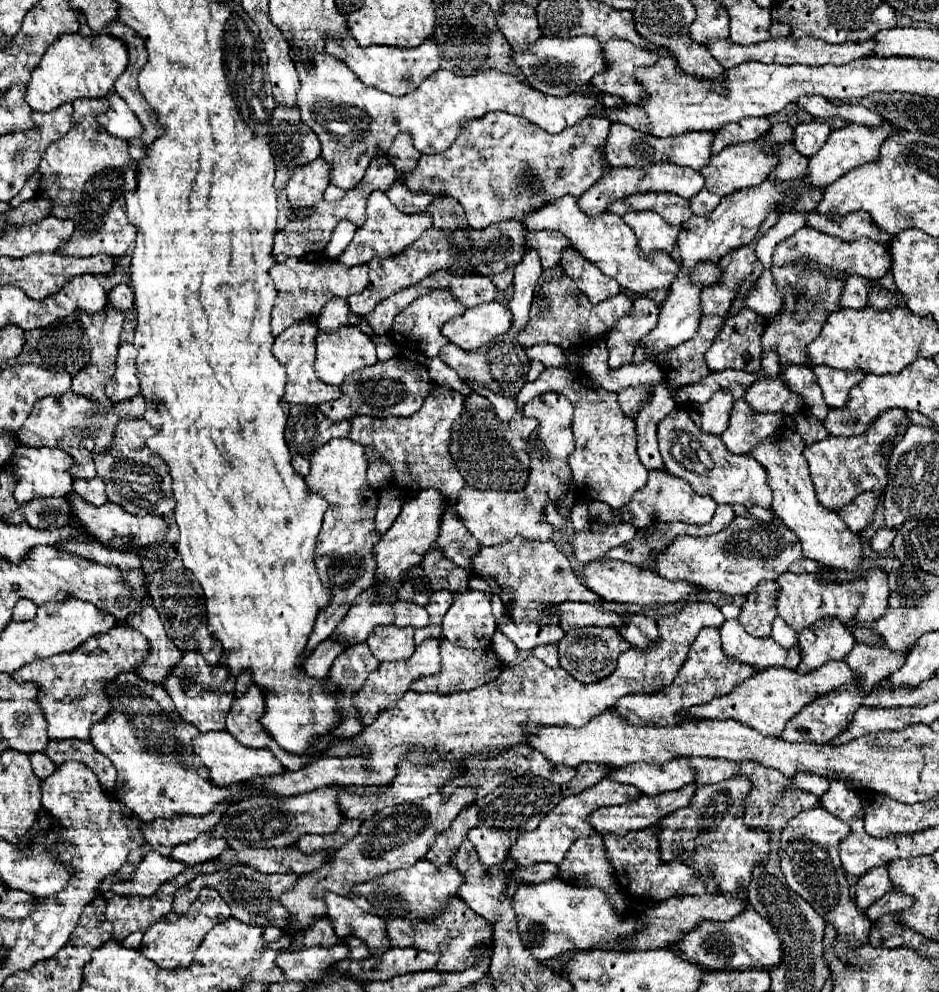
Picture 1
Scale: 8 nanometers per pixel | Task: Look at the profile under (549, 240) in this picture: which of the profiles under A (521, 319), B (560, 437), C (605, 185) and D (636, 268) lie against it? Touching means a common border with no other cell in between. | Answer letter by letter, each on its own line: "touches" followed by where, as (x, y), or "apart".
A: touches (538, 255)
B: apart
C: apart
D: touches (553, 231)

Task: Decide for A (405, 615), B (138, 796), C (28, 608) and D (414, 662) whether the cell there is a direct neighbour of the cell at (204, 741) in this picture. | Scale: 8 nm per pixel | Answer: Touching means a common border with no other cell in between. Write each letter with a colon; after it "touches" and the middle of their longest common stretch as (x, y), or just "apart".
A: apart
B: touches (206, 767)
C: apart
D: apart

